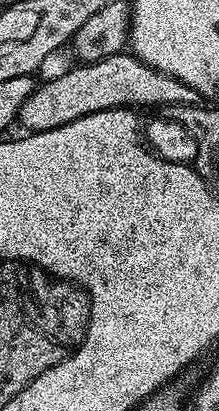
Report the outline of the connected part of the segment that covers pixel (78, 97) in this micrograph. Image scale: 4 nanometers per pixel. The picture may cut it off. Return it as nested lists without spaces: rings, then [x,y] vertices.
[[[123,51],[104,60],[75,65],[50,81],[35,86],[32,95],[21,105],[19,124],[27,132],[54,130],[65,123],[74,122],[84,115],[119,108],[146,107],[148,105],[199,105],[202,98],[194,88],[176,78],[152,68],[132,53]]]

